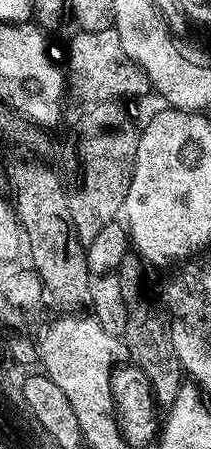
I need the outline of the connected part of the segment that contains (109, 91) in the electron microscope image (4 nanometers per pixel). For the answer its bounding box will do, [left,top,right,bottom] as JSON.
[67,27,151,103]

